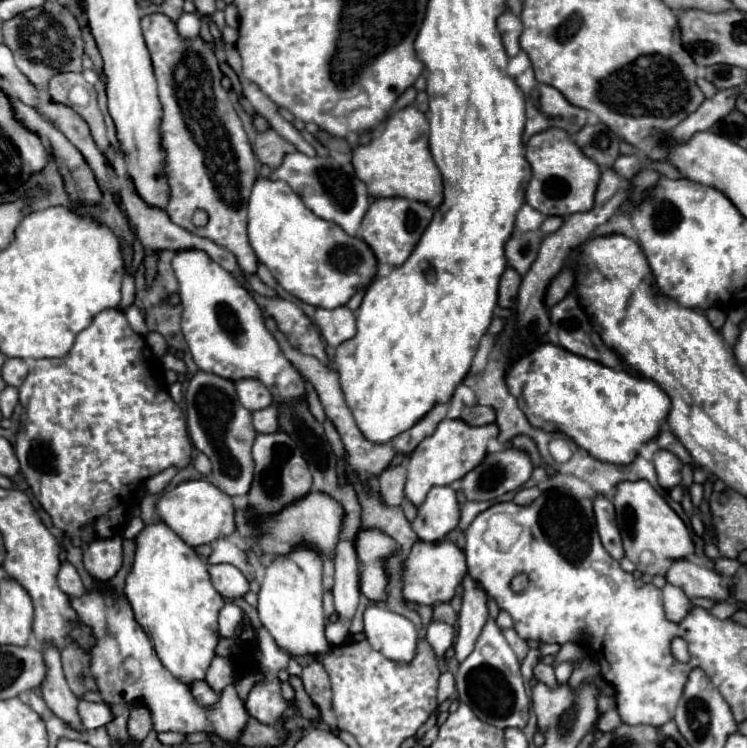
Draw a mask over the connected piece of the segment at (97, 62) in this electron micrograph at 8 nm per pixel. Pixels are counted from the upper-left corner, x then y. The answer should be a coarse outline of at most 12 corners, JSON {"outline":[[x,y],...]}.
{"outline":[[88,28],[82,30],[84,50],[94,68],[102,70],[102,58]]}

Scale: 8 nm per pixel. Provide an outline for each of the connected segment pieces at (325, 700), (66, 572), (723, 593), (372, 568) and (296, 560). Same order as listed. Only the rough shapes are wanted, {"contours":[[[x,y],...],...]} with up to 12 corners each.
{"contours":[[[318,662],[304,668],[302,682],[324,722],[334,732],[332,690]],[[62,562],[60,590],[80,598],[86,588],[76,568]],[[674,560],[666,580],[688,598],[728,600],[726,580],[690,560]],[[358,530],[360,592],[388,598],[386,560],[398,554],[388,534]],[[322,556],[266,566],[260,622],[290,658],[330,650]]]}

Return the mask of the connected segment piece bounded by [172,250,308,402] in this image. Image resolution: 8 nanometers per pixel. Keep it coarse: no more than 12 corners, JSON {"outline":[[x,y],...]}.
{"outline":[[200,250],[172,268],[200,370],[308,396],[260,306]]}

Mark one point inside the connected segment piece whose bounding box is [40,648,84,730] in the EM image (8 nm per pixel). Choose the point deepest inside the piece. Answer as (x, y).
(55, 691)

